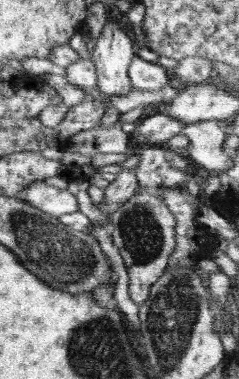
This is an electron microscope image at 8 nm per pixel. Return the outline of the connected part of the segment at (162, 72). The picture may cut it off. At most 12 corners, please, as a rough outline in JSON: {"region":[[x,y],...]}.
{"region":[[135,56],[128,68],[136,89],[169,85],[160,64]]}

